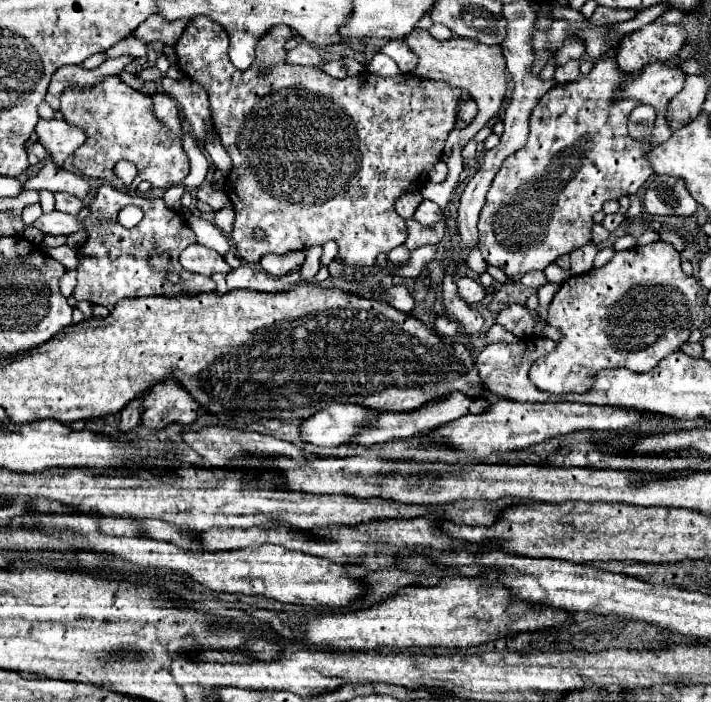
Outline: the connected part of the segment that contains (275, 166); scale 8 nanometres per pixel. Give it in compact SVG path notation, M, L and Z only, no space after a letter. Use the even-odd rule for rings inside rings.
M199 15L195 19L191 19L183 31L183 35L179 37L179 41L175 43L175 53L177 53L177 67L191 79L197 81L199 85L205 87L207 95L209 95L209 105L211 105L211 117L213 123L217 123L217 133L219 139L223 143L223 147L227 149L229 157L233 159L233 169L231 175L225 181L225 193L231 199L231 195L235 195L237 203L233 203L235 207L235 225L231 231L231 239L239 251L239 255L245 261L259 261L263 255L269 253L289 253L289 251L301 251L301 249L309 249L313 245L323 245L329 239L335 239L339 243L339 259L347 265L373 265L379 253L389 253L391 249L403 245L407 241L406 221L400 217L394 210L394 203L397 197L401 197L403 193L409 191L421 191L427 183L427 173L431 171L431 167L441 159L443 147L445 147L445 139L451 133L451 129L455 127L455 113L461 105L461 93L457 89L453 89L451 85L443 83L443 81L429 81L429 79L419 79L411 73L401 73L397 77L379 77L379 75L371 75L371 73L361 73L355 77L347 77L347 79L333 79L327 73L313 69L313 67L303 67L303 65L289 65L285 61L285 43L287 39L293 37L293 31L289 27L273 27L269 33L265 33L257 47L255 47L255 61L253 67L249 67L247 71L239 71L233 67L233 63L229 61L227 49L229 49L229 37L225 33L225 29L221 25L217 25L213 19ZM253 229L261 229L265 233L263 241L253 241Z

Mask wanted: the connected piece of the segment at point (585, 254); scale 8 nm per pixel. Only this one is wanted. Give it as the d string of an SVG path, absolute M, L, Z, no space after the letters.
M587 243L571 253L571 273L585 273L593 267L593 259L597 255L597 247L593 243Z

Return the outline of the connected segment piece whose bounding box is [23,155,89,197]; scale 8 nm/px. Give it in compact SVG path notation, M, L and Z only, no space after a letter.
M49 155L45 157L45 165L39 169L37 175L33 175L25 185L23 185L23 191L43 191L43 189L49 189L49 191L67 191L71 195L77 195L77 197L85 197L89 193L89 181L87 179L81 179L77 175L73 175L71 171L59 167Z

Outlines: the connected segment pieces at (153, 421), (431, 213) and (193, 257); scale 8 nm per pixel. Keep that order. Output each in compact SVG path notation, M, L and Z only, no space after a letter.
M161 381L161 385L155 385L153 393L145 395L143 407L143 425L151 429L163 429L169 423L189 425L199 411L197 401L177 381Z
M421 201L421 205L415 211L415 219L423 225L435 225L441 219L443 211L439 209L439 205L435 205L433 201Z
M199 243L189 245L181 255L179 255L179 263L193 273L201 273L201 275L213 275L213 273L229 273L231 267L221 259L221 255L213 249L207 249Z

